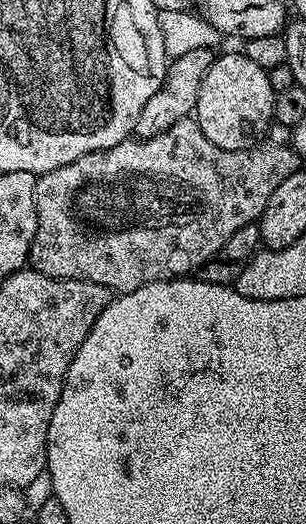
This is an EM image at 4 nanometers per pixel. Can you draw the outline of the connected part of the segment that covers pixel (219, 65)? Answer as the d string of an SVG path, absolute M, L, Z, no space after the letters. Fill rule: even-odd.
M242 51L227 53L224 57L216 56L209 71L205 71L205 79L201 79L193 116L198 121L201 131L205 131L205 139L209 139L209 143L217 143L217 147L226 149L249 149L266 138L267 129L275 120L275 95L273 87L269 87L266 69L257 67L257 63L253 63L253 59L249 59Z

